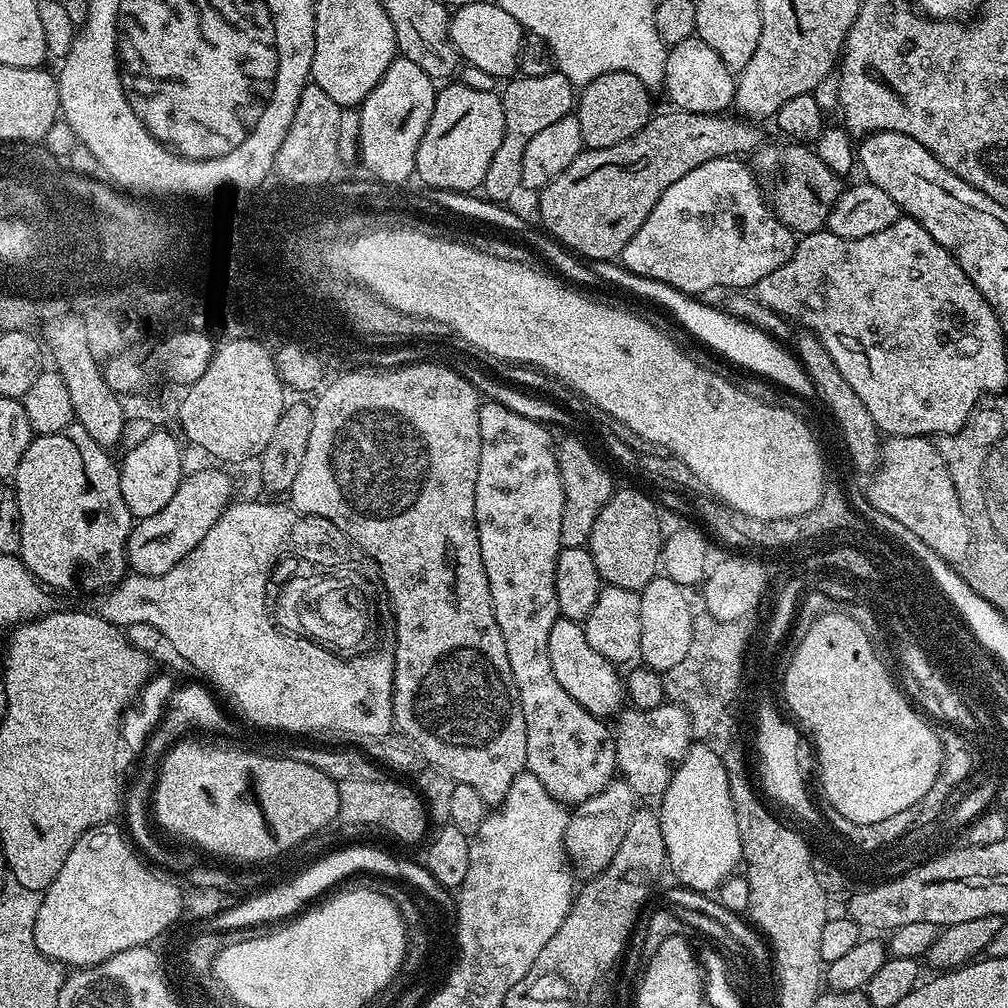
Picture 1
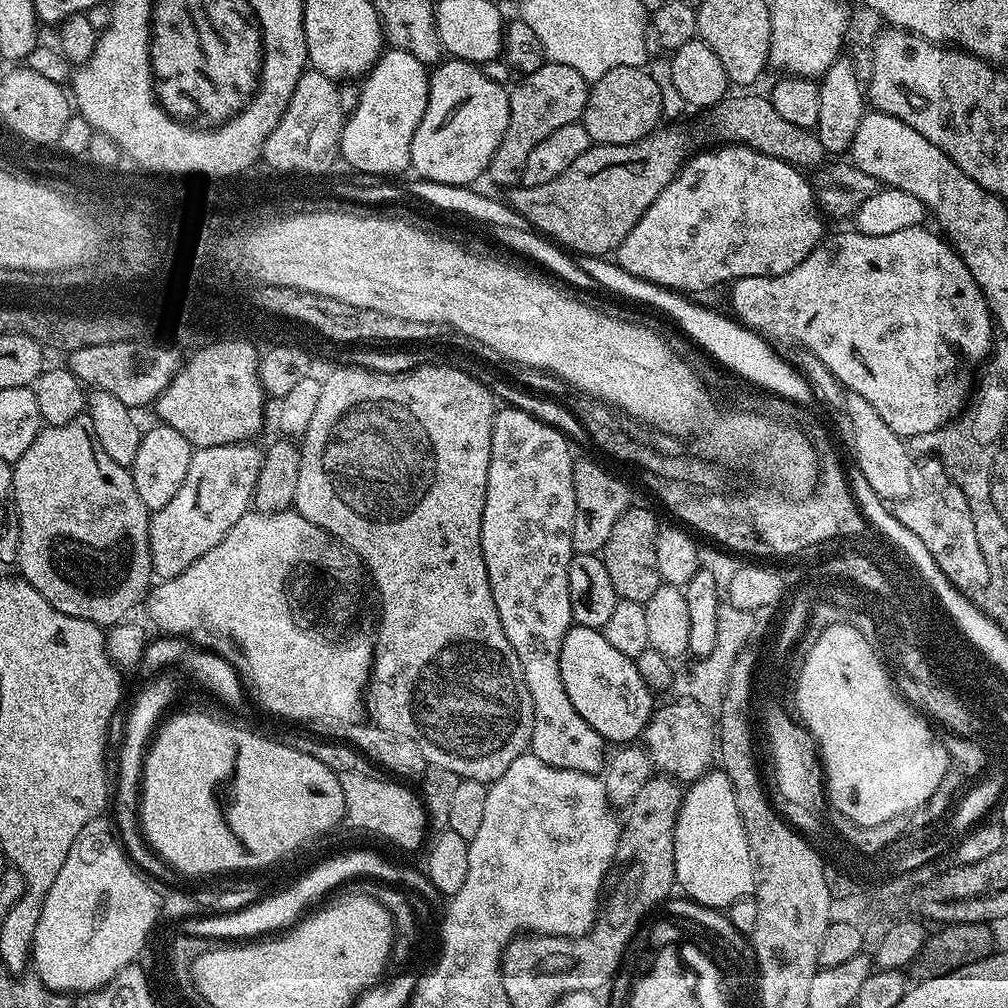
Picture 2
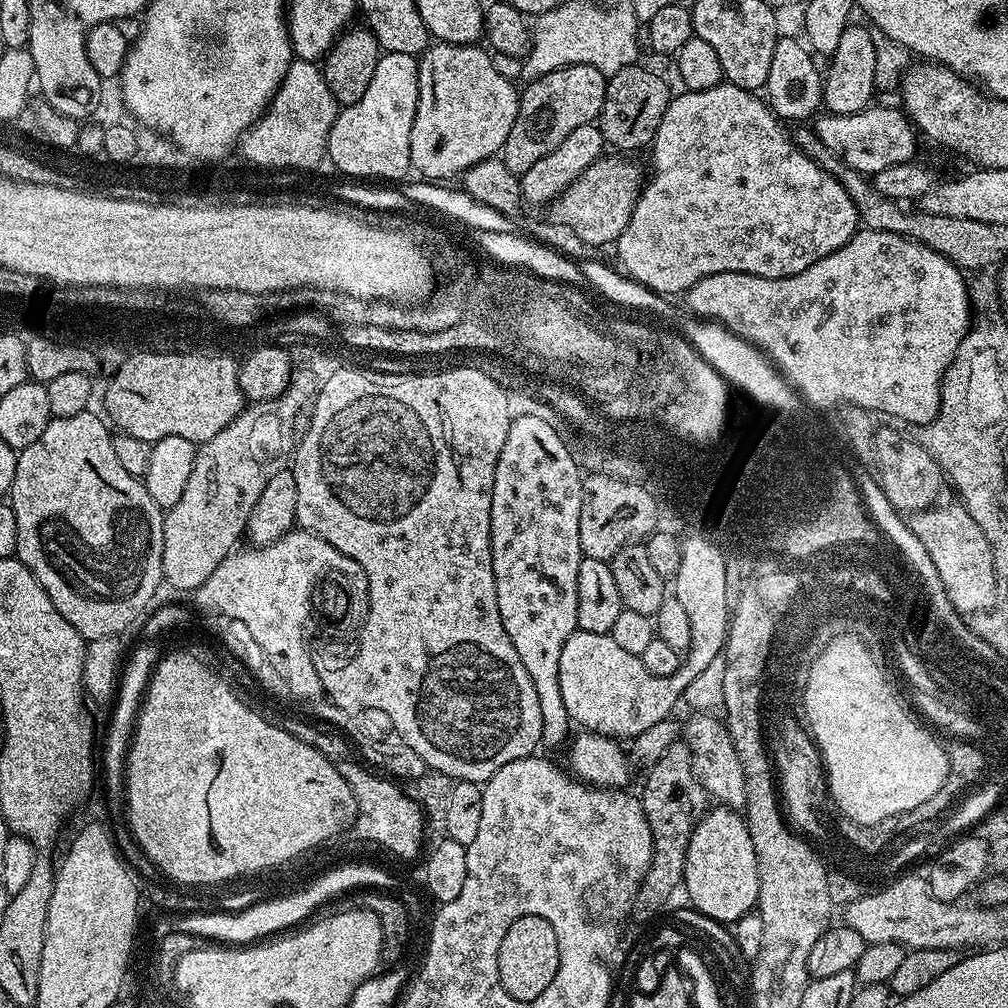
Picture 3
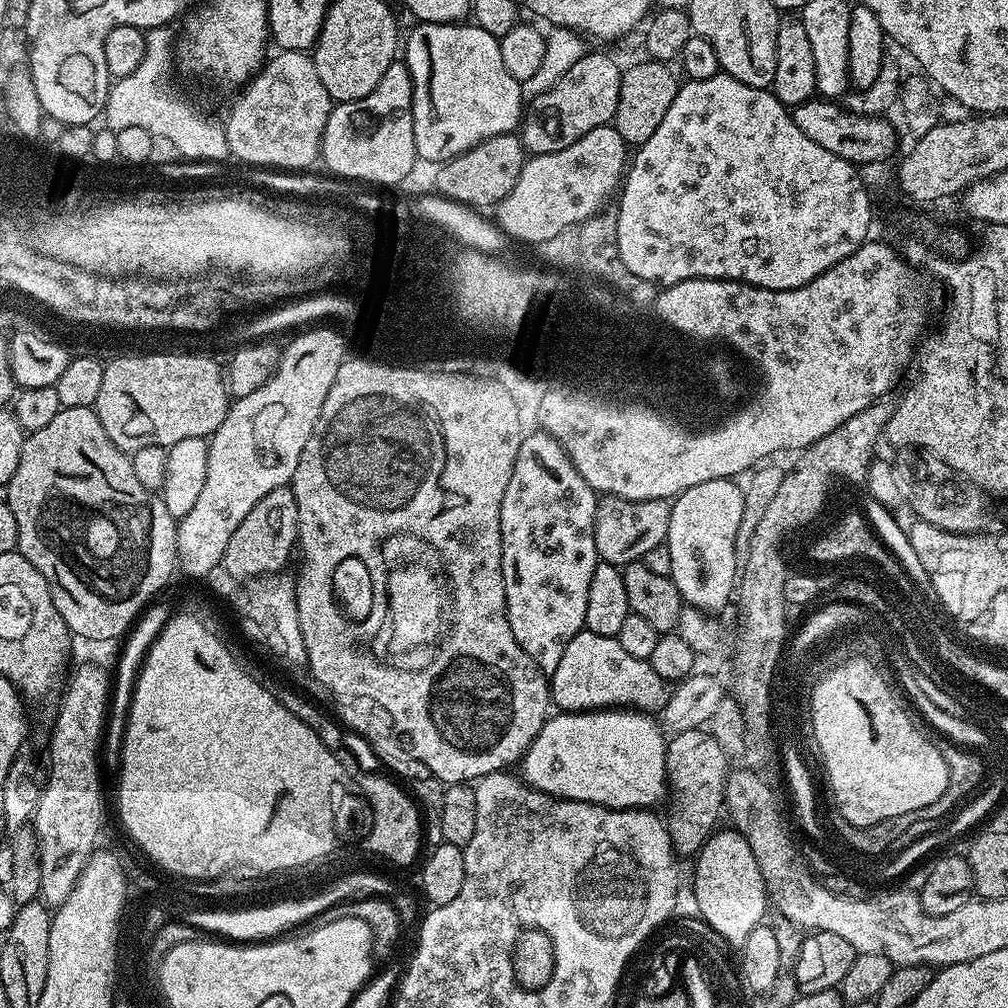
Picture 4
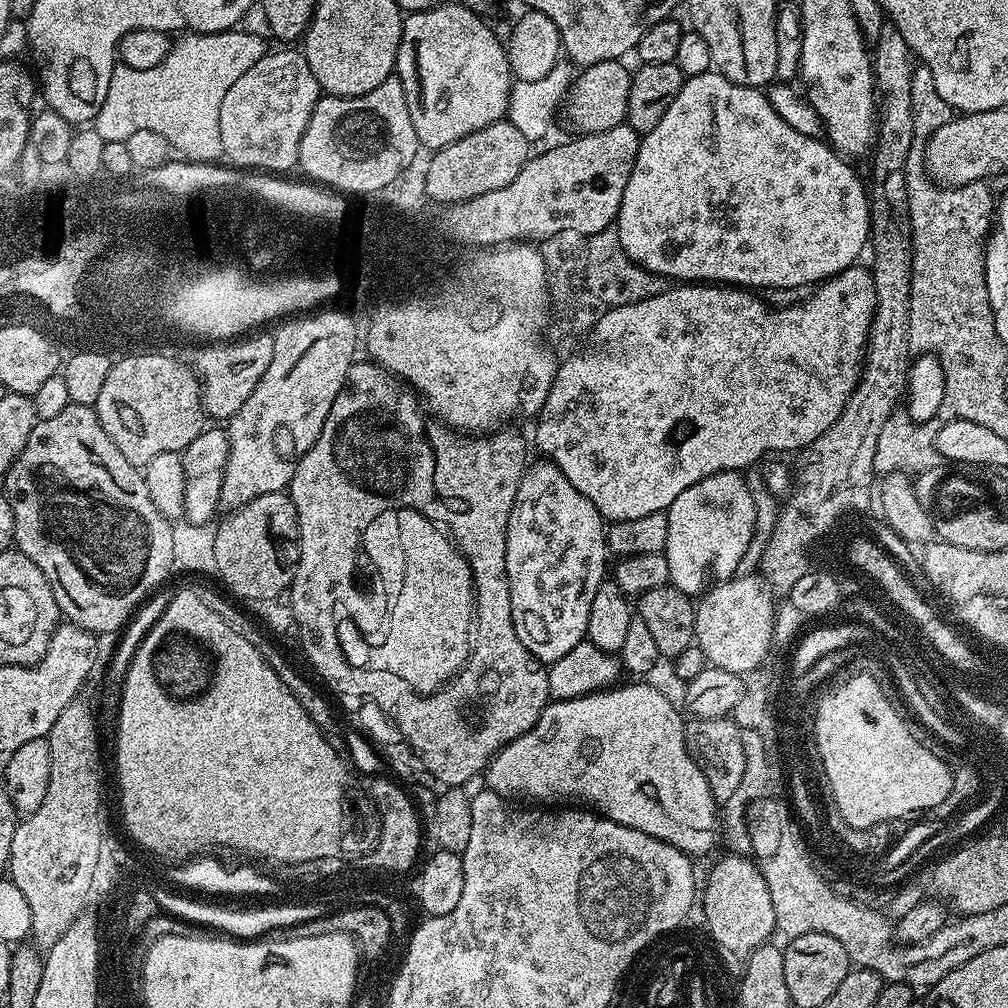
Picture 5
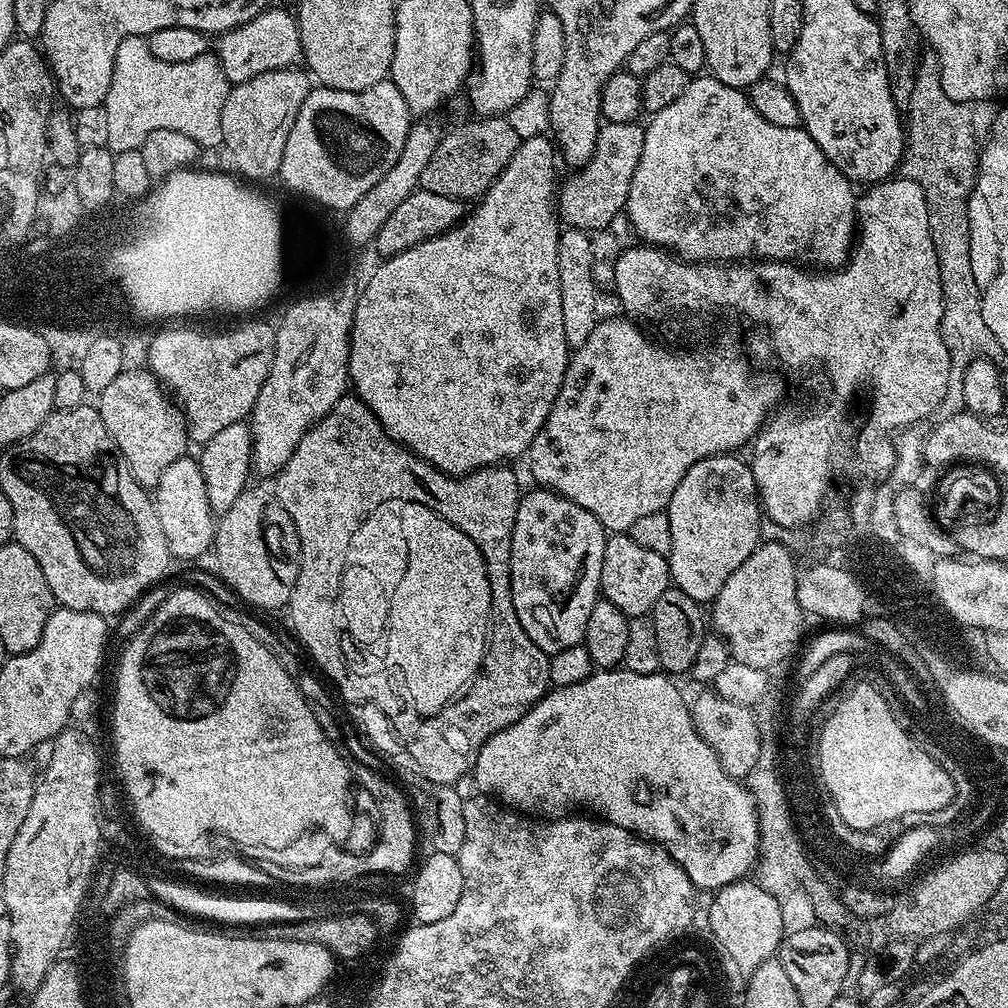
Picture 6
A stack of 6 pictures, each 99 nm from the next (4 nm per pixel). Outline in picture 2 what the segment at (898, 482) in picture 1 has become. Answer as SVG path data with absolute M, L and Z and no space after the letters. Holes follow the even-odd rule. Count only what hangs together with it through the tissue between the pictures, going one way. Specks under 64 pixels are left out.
M935 458L919 461L914 472L912 492L902 500L895 501L894 513L898 522L906 526L926 546L927 559L933 560L935 571L942 571L956 587L958 584L985 584L986 568L978 534L966 494L953 480L943 464Z

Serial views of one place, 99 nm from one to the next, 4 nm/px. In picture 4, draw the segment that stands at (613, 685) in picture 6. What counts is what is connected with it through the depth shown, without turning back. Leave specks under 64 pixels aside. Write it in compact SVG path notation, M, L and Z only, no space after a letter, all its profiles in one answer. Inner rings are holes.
M601 708L595 712L560 712L559 714L549 715L547 722L542 726L542 730L538 730L538 738L534 738L534 742L526 750L522 761L522 767L524 767L522 779L529 788L537 788L538 791L546 793L547 796L556 796L559 800L590 802L607 808L643 808L652 810L657 807L655 804L660 804L663 800L665 803L666 797L670 792L668 771L666 770L667 754L666 732L658 723L655 715L626 708Z

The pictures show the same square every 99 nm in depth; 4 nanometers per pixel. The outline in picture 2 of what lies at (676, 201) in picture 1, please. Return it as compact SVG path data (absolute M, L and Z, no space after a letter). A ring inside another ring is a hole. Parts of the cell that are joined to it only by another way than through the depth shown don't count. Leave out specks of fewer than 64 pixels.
M729 144L716 146L713 152L697 151L681 168L680 173L666 186L666 190L662 190L662 194L658 194L658 198L654 198L652 205L646 210L646 214L642 214L642 218L638 218L638 222L634 226L634 230L630 230L630 234L626 234L626 238L620 243L619 248L614 253L614 260L621 265L630 274L636 275L638 278L649 280L652 284L660 284L666 289L672 289L673 292L681 294L694 294L692 292L704 292L707 288L712 288L715 284L727 285L734 280L742 278L758 278L759 276L777 276L784 270L794 270L794 266L798 266L798 262L802 262L802 258L806 258L810 254L810 250L814 250L824 239L826 229L825 217L818 211L816 197L814 195L813 185L810 183L803 171L795 168L792 164L787 164L785 160L778 158L770 158L766 154L762 154L753 148L747 148L745 144Z

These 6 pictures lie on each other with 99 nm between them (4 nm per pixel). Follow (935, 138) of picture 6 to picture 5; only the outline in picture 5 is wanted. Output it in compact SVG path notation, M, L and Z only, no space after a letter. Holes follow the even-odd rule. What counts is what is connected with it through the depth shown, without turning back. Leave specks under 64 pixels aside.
M918 66L914 70L914 82L910 82L910 102L912 103L912 113L914 114L914 142L910 146L910 154L906 158L906 170L904 171L904 177L906 178L906 190L908 191L908 203L906 205L906 224L910 229L910 243L912 245L912 293L910 294L910 326L908 327L908 346L913 353L916 354L931 354L939 360L942 370L944 371L944 403L942 405L942 416L945 416L948 420L954 420L956 422L964 422L964 412L968 412L968 408L962 408L962 406L968 406L968 402L972 400L970 398L970 392L972 390L966 390L966 388L958 388L960 384L956 382L962 382L960 378L960 370L956 370L954 366L960 364L960 352L952 352L952 342L956 344L956 348L960 348L960 290L970 290L972 286L976 286L978 290L978 284L980 284L980 275L982 274L982 280L986 280L986 274L984 273L984 245L988 239L988 233L992 231L992 225L994 223L994 192L987 187L989 186L983 180L975 180L969 184L963 184L957 188L946 188L942 184L936 183L928 172L924 168L924 151L928 145L928 140L934 134L940 126L946 126L946 122L951 120L954 115L954 109L951 108L946 102L942 102L942 94L938 94L938 90L934 87L934 74L930 74L930 70L923 66Z

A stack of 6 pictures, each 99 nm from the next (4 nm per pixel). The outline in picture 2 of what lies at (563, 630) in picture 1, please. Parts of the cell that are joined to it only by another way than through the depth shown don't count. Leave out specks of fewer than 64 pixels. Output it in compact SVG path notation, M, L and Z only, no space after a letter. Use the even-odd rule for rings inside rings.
M569 628L566 638L562 638L560 669L562 686L566 686L570 702L574 702L574 710L598 730L605 742L612 746L628 746L643 737L644 727L651 722L658 707L657 697L650 686L642 682L635 659L610 646L601 629Z

